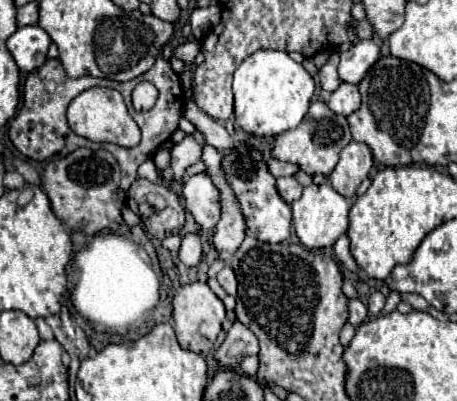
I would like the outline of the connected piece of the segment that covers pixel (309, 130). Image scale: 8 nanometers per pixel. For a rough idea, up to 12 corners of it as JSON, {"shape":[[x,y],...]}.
{"shape":[[314,101],[270,153],[330,175],[352,139],[346,117]]}

